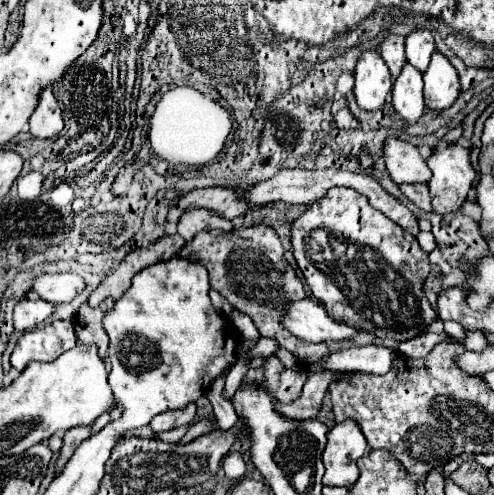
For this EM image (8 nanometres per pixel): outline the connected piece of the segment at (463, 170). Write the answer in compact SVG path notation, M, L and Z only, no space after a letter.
M460 144L444 146L428 158L432 178L428 182L436 214L448 214L462 208L474 184L476 170L470 164L470 150Z

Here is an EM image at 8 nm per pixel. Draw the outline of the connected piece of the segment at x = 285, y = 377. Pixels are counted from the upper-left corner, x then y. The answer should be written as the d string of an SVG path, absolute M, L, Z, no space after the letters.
M276 356L264 358L264 382L262 388L278 402L294 402L306 382L306 370L284 368Z

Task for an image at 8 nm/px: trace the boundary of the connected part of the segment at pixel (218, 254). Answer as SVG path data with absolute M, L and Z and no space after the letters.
M252 226L232 232L200 232L182 248L182 252L186 252L184 258L188 258L190 262L200 262L208 270L210 286L218 290L234 310L248 314L262 336L276 340L304 366L318 364L330 354L328 344L304 342L298 336L290 334L282 324L286 302L306 298L306 290L302 280L286 262L284 248L272 228Z

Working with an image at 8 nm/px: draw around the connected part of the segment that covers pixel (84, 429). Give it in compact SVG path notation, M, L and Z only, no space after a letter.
M78 426L78 428L72 428L72 430L66 430L64 432L64 446L62 446L62 450L60 450L60 456L58 456L58 460L56 460L56 476L64 470L64 466L68 464L68 460L72 458L72 454L74 454L74 450L84 442L84 440L88 440L90 438L90 426Z

